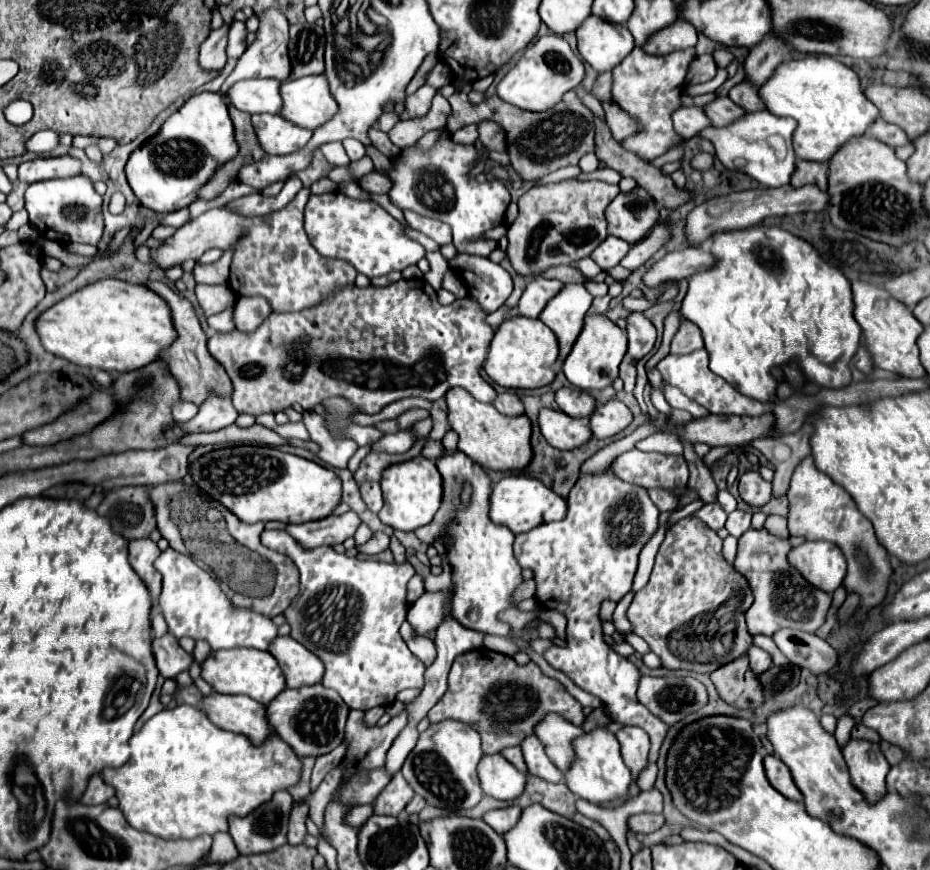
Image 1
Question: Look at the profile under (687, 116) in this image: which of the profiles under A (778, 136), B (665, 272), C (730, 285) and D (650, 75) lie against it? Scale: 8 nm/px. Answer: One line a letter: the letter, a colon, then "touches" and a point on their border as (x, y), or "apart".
A: touches (704, 129)
B: apart
C: apart
D: touches (672, 124)

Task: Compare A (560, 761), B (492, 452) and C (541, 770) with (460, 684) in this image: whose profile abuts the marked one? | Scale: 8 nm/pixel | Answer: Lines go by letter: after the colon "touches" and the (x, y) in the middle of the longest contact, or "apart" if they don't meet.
A: touches (561, 716)
B: apart
C: touches (526, 737)

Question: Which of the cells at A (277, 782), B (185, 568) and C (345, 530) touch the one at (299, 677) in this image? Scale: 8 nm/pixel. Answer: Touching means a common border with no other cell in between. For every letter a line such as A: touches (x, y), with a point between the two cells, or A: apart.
A: apart
B: touches (270, 642)
C: apart

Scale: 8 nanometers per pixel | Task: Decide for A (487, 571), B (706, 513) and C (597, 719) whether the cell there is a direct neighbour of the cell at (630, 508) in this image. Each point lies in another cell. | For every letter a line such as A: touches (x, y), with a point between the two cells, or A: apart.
A: touches (514, 553)
B: apart
C: touches (608, 713)

